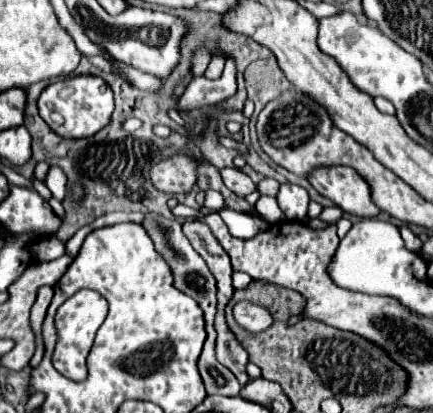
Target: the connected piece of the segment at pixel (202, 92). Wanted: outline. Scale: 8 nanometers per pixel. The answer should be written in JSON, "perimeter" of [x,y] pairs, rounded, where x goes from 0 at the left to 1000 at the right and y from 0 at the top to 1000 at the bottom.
{"perimeter":[[[536,143],[520,148],[520,172],[506,191],[487,196],[473,186],[446,186],[441,201],[432,206],[427,225],[413,235],[409,269],[418,278],[432,278],[450,264],[473,259],[473,249],[506,249],[524,235],[533,235],[547,215],[547,169]]]}

